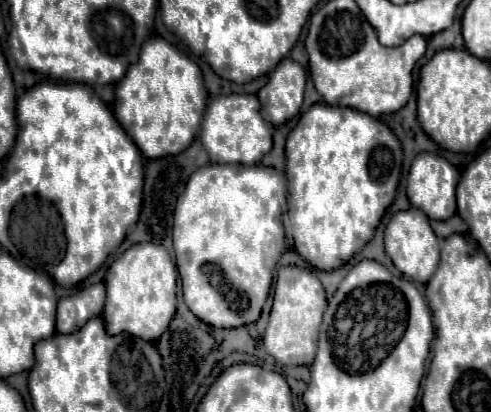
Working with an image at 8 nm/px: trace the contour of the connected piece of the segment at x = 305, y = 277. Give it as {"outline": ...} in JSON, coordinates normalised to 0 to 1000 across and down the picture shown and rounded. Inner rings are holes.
{"outline":[[[576,646],[564,665],[552,772],[536,811],[544,859],[576,888],[633,888],[646,850],[646,806],[666,748],[666,723],[654,684],[621,650]]]}

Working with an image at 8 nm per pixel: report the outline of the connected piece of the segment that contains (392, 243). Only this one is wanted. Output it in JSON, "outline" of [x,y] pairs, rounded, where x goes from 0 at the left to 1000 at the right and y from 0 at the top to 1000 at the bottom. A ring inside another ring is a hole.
{"outline":[[[849,505],[809,515],[784,553],[784,612],[817,665],[866,689],[894,641],[894,583],[874,549],[874,529]]]}

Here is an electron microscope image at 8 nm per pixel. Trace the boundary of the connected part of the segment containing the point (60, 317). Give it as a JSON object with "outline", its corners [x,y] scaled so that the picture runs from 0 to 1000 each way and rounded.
{"outline":[[[189,689],[165,704],[153,718],[124,723],[116,738],[116,806],[141,811],[157,806],[173,777],[185,777],[189,767],[206,762],[206,748],[214,738],[214,694]]]}

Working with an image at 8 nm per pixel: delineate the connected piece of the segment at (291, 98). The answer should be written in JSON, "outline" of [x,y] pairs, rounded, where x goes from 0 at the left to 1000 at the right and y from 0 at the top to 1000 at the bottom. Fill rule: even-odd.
{"outline":[[[593,141],[572,146],[548,199],[523,223],[532,257],[556,306],[580,301],[609,277],[621,218],[621,165]]]}

